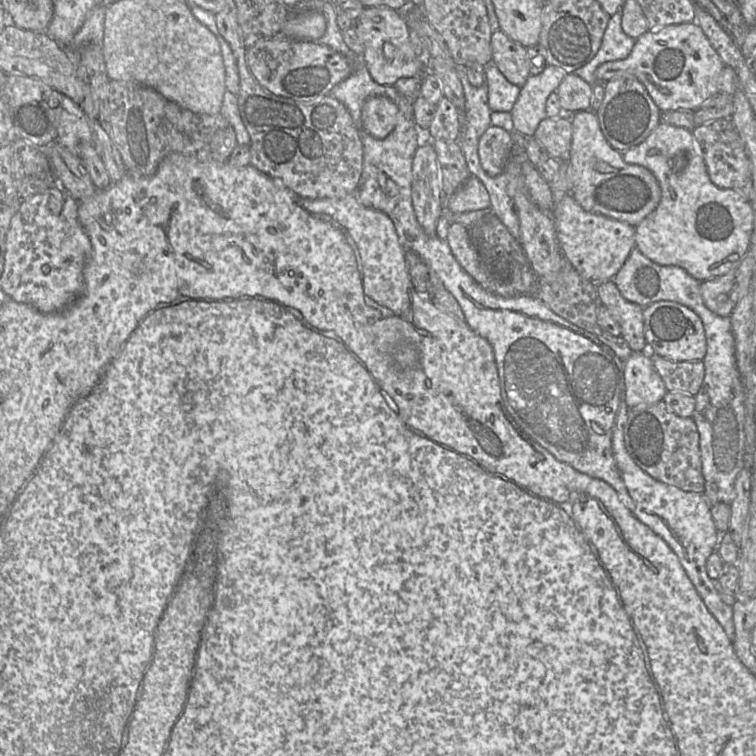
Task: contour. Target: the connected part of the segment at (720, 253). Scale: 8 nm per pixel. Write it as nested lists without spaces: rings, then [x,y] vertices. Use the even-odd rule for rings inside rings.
[[[659,122],[644,141],[623,152],[622,157],[628,164],[647,168],[661,189],[661,199],[656,209],[635,226],[635,247],[651,261],[659,265],[679,266],[703,282],[726,275],[741,263],[753,232],[753,209],[739,192],[712,183],[691,131]]]

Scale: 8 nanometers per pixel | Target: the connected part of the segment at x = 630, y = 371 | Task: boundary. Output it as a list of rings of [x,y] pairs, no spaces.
[[[632,352],[624,364],[625,400],[630,409],[662,401],[667,389],[650,357]]]

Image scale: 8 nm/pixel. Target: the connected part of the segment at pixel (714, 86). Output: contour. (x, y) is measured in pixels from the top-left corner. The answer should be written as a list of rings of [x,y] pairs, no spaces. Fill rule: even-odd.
[[[681,23],[665,26],[662,29],[649,29],[636,39],[629,56],[623,60],[608,61],[595,71],[597,82],[608,82],[623,75],[634,75],[646,88],[657,107],[662,112],[691,110],[719,92],[718,77],[724,67],[718,53],[714,50],[701,27],[695,23]]]

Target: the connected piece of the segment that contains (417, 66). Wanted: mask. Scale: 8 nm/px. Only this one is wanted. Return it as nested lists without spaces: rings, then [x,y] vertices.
[[[364,7],[353,27],[364,45],[361,63],[376,83],[393,86],[398,79],[415,77],[423,70],[421,59],[410,42],[407,19],[400,12],[389,7]]]

